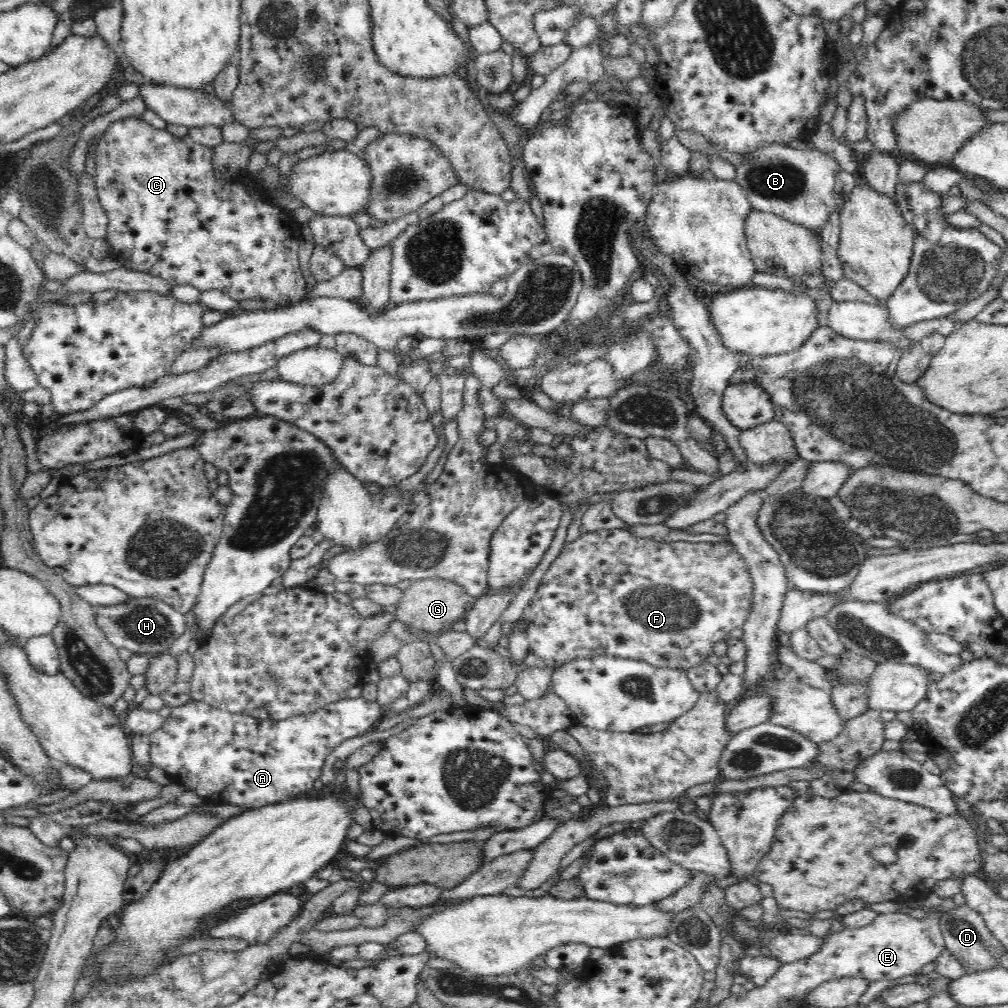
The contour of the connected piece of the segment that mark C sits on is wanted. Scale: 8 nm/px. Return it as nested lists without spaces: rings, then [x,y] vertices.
[[[140,117],[122,118],[122,120],[116,120],[108,126],[97,143],[94,158],[98,199],[108,217],[105,240],[110,244],[110,258],[118,260],[122,267],[162,277],[171,285],[192,284],[200,291],[220,290],[238,301],[267,299],[274,300],[278,304],[288,302],[294,304],[304,300],[308,287],[299,264],[299,240],[294,236],[294,230],[292,230],[291,215],[282,207],[271,203],[269,192],[262,186],[262,182],[258,178],[250,180],[243,178],[243,175],[241,175],[234,180],[230,180],[230,182],[215,178],[214,163],[212,163],[214,158],[213,148],[198,144],[189,135],[175,138],[165,129],[156,130],[150,124],[141,120]]]

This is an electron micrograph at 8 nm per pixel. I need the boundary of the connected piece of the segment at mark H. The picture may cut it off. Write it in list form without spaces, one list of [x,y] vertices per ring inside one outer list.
[[[131,597],[118,606],[94,605],[96,625],[106,633],[106,639],[116,647],[127,648],[136,655],[168,654],[168,648],[186,630],[185,614],[153,597]]]

